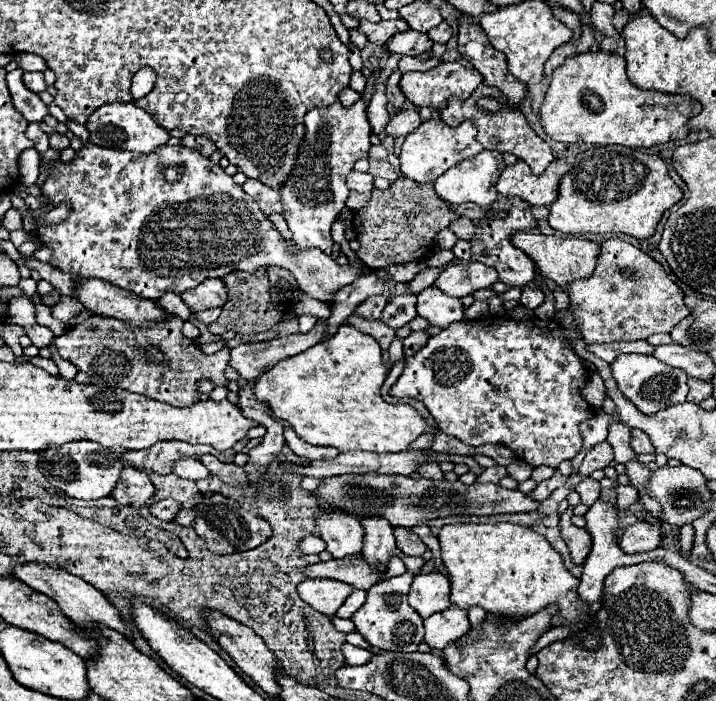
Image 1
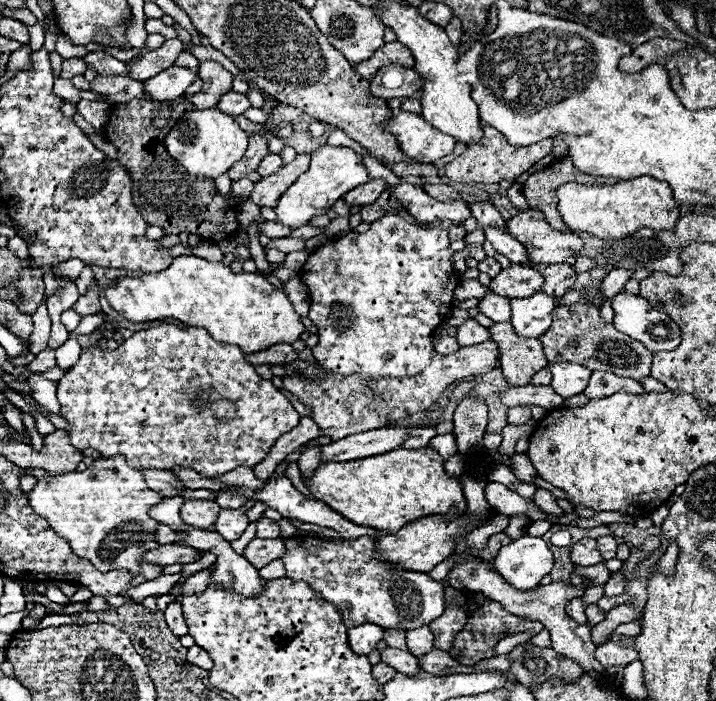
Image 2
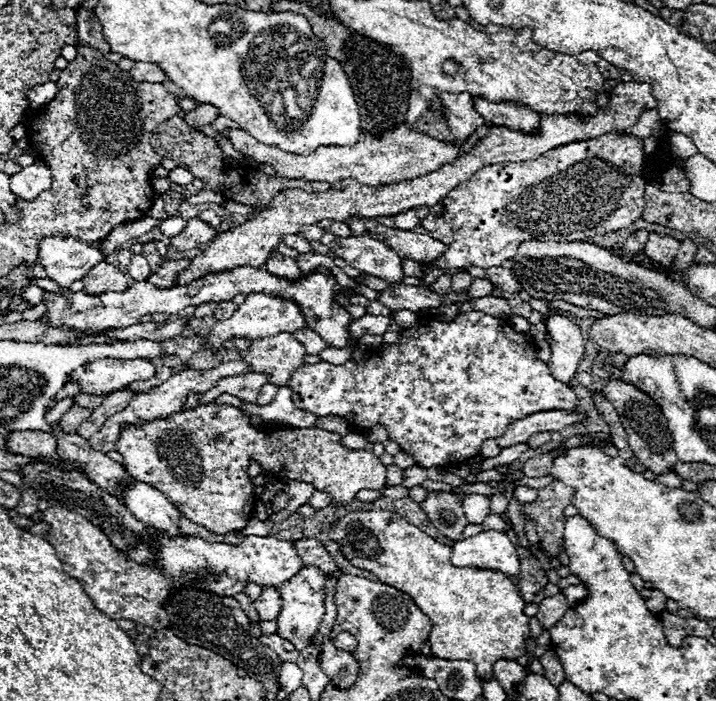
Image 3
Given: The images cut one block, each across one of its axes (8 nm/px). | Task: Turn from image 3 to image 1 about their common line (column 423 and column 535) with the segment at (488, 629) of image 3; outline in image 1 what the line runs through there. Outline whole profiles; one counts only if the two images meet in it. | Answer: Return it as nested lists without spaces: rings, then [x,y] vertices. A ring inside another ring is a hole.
[[[498,522],[498,524],[450,524],[442,526],[438,534],[442,546],[442,560],[452,578],[452,594],[450,600],[462,610],[470,610],[472,606],[482,606],[486,612],[492,614],[508,614],[512,618],[524,618],[548,604],[558,604],[564,610],[564,618],[552,620],[552,628],[566,626],[566,624],[580,624],[584,622],[584,630],[592,626],[592,618],[588,616],[588,604],[584,609],[584,602],[578,596],[580,580],[574,578],[560,558],[560,554],[546,542],[546,538],[532,528],[512,524],[512,522]]]

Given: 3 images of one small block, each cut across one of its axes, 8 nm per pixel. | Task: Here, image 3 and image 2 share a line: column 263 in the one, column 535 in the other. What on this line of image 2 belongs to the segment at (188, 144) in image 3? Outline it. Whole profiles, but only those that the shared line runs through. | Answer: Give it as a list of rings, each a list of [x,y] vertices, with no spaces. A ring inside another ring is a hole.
[[[562,158],[556,160],[554,164],[550,164],[548,168],[534,172],[522,188],[522,194],[526,196],[528,204],[534,210],[542,210],[544,218],[548,220],[548,224],[560,232],[566,232],[568,228],[562,224],[562,217],[556,209],[556,190],[562,184],[568,182],[578,182],[578,184],[614,184],[616,180],[604,178],[604,176],[588,176],[584,172],[580,172],[570,158]]]

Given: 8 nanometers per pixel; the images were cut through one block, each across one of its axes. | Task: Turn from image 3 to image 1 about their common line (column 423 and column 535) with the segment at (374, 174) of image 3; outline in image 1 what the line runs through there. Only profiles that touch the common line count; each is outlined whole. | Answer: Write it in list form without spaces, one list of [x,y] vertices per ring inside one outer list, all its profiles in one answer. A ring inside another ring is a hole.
[[[480,84],[468,100],[460,100],[455,96],[448,98],[448,106],[442,110],[442,120],[451,127],[458,126],[462,120],[472,120],[478,128],[478,142],[484,146],[484,150],[488,148],[488,150],[514,154],[518,156],[520,162],[526,162],[530,166],[532,174],[536,176],[544,174],[548,164],[554,160],[550,146],[536,136],[536,132],[530,128],[528,120],[518,108],[500,106],[500,98],[506,98],[500,90]]]

